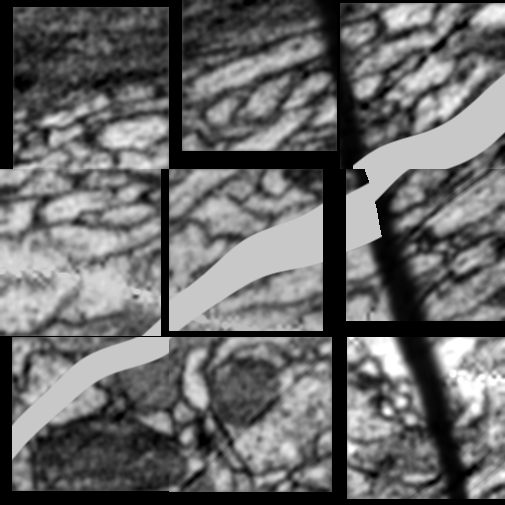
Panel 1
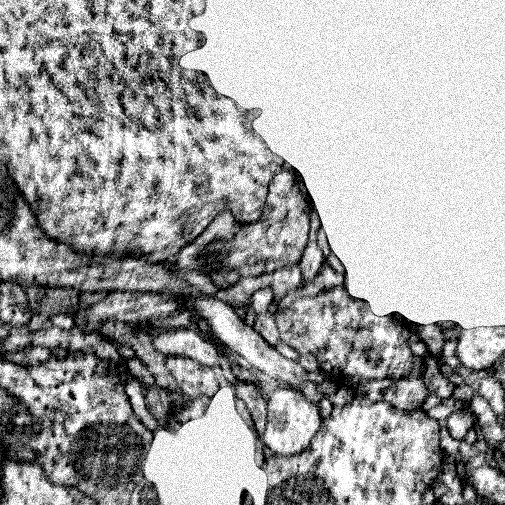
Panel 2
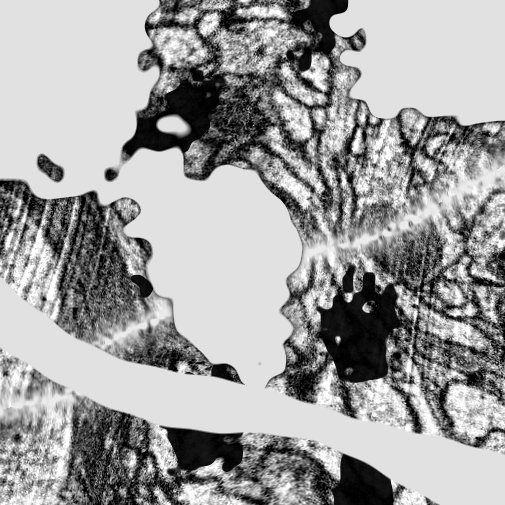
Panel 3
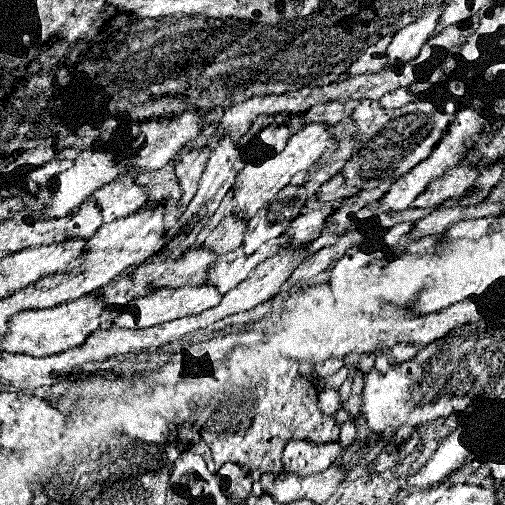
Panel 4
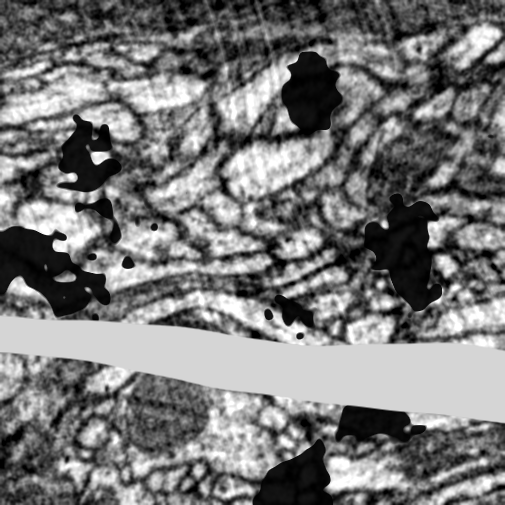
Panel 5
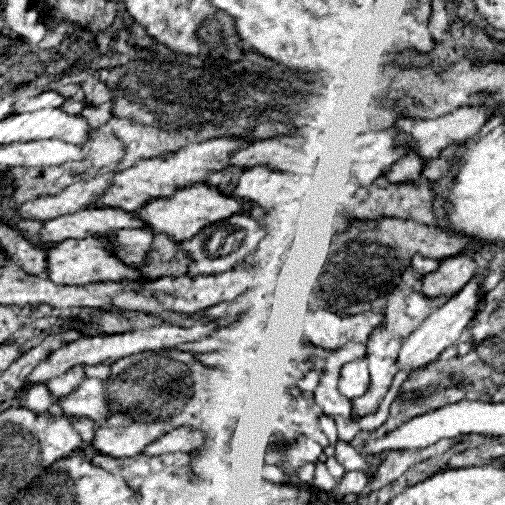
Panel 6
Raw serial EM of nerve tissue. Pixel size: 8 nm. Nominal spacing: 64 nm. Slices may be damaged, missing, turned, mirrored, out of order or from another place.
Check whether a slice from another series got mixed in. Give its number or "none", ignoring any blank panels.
2

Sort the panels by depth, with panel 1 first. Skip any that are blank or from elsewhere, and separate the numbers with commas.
1, 4, 5, 3, 6

